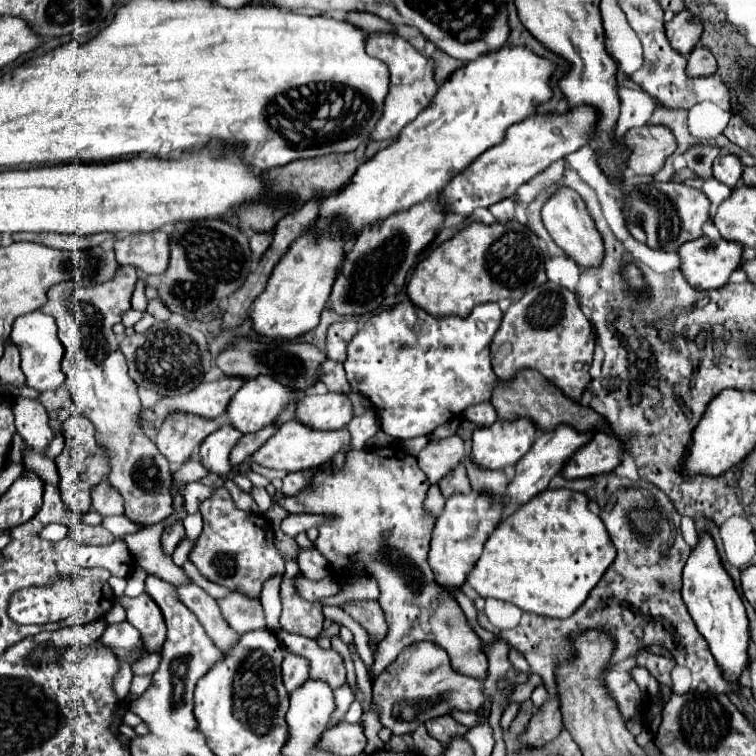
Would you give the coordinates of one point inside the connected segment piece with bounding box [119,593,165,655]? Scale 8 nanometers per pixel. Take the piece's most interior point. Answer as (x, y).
(142, 613)

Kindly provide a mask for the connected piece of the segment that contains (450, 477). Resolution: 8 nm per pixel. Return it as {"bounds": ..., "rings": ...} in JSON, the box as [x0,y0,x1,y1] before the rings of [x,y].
{"bounds":[439,465,471,497],"rings":[[[463,465],[451,469],[451,473],[447,473],[447,477],[443,477],[443,481],[439,481],[439,487],[443,491],[445,497],[453,495],[453,493],[469,493],[471,485],[467,481],[467,471]]]}

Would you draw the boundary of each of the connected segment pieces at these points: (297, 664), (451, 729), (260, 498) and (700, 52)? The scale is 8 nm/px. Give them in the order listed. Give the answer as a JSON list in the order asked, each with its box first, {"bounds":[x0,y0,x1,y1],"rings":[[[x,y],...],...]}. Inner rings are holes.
[{"bounds":[283,653,309,691],"rings":[[[293,653],[285,654],[283,661],[283,683],[287,687],[287,691],[295,691],[297,687],[301,687],[309,677],[307,677],[309,669],[307,669],[307,661],[303,661],[303,657],[295,657]]]},{"bounds":[427,715,467,745],"rings":[[[441,715],[441,717],[435,717],[427,723],[429,727],[429,735],[433,739],[437,739],[441,745],[447,745],[451,741],[453,735],[463,735],[467,733],[467,727],[459,725],[451,715]]]},{"bounds":[251,487,269,513],"rings":[[[253,487],[251,489],[251,497],[255,499],[255,503],[261,507],[261,513],[265,513],[269,509],[269,493],[265,487]]]},{"bounds":[687,45,717,77],"rings":[[[697,45],[689,55],[687,75],[691,75],[691,77],[707,77],[707,75],[713,75],[715,71],[717,71],[717,61],[711,55],[711,51]]]}]

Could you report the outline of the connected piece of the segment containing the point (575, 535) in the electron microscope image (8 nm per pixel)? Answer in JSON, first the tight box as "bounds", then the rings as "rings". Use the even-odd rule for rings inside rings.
{"bounds":[467,489,615,619],"rings":[[[547,489],[521,505],[515,513],[505,517],[493,535],[489,535],[475,569],[471,569],[467,583],[481,595],[517,605],[521,611],[565,619],[575,613],[587,599],[589,591],[599,583],[607,567],[615,559],[615,547],[603,521],[591,513],[585,493],[571,489]]]}

